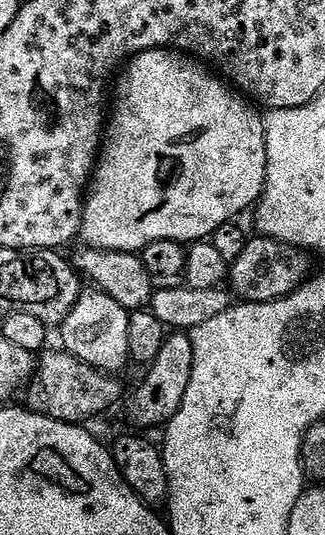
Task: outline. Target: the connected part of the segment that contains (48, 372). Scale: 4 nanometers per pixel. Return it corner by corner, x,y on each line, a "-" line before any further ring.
57,349
51,355
43,354
36,367
36,374
28,384
30,391
29,410
37,411
40,415
51,415
53,419
65,419
67,421
86,421
89,415
102,415
109,407
114,407
122,399
121,378
113,374
107,374
86,364
82,357
71,355
65,350

